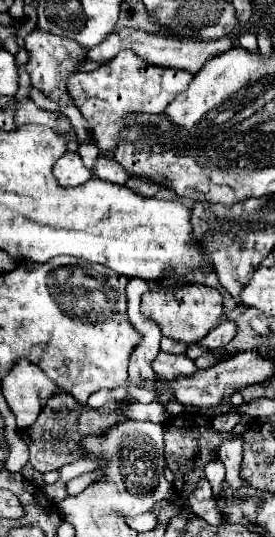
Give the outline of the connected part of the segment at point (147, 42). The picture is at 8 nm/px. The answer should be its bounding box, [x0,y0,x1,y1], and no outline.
[85,29,231,75]

